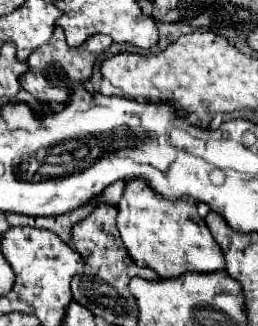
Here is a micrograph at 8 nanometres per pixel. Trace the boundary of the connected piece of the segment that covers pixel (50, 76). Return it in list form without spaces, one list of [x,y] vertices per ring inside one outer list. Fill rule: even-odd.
[[[55,27],[53,37],[47,45],[37,47],[29,59],[29,71],[23,73],[19,77],[19,83],[25,91],[29,91],[35,99],[39,101],[55,101],[55,103],[65,103],[69,97],[69,89],[73,87],[75,81],[85,81],[95,65],[95,59],[113,43],[113,39],[109,39],[109,35],[91,35],[83,45],[79,47],[69,47],[65,43],[65,35],[61,31],[61,27]]]

